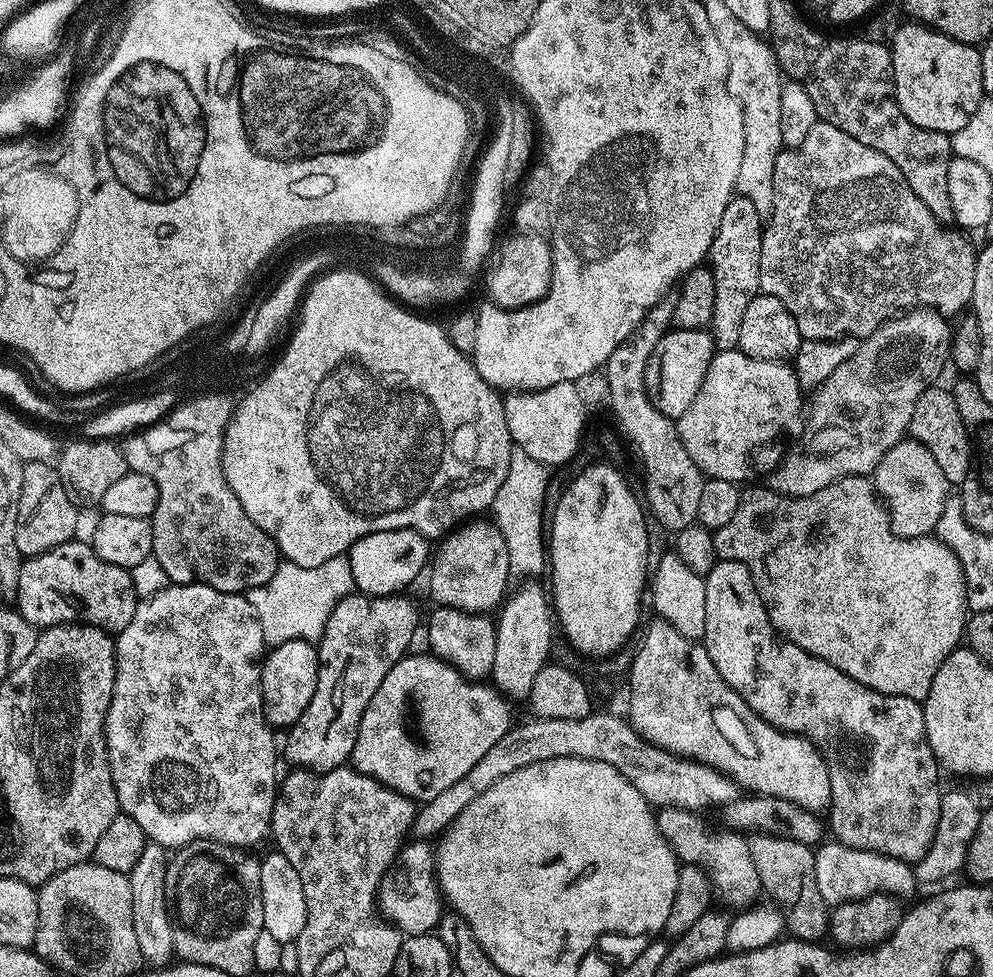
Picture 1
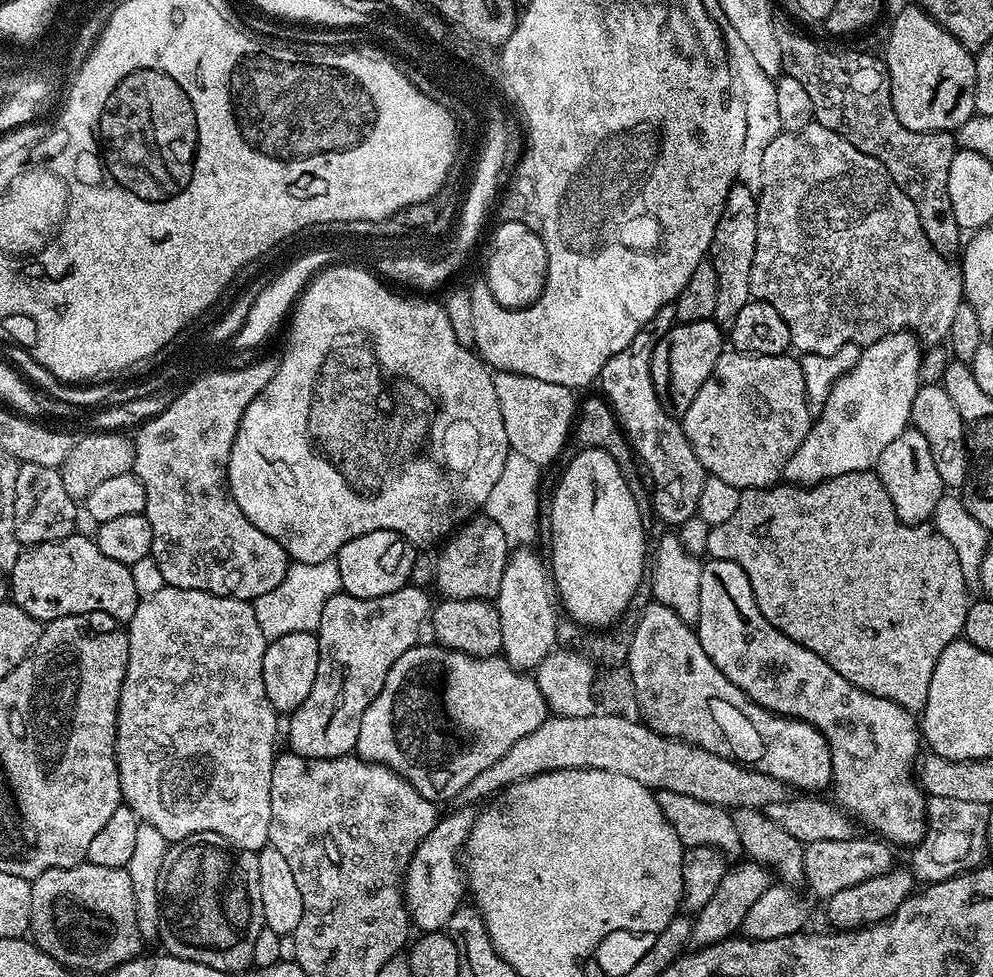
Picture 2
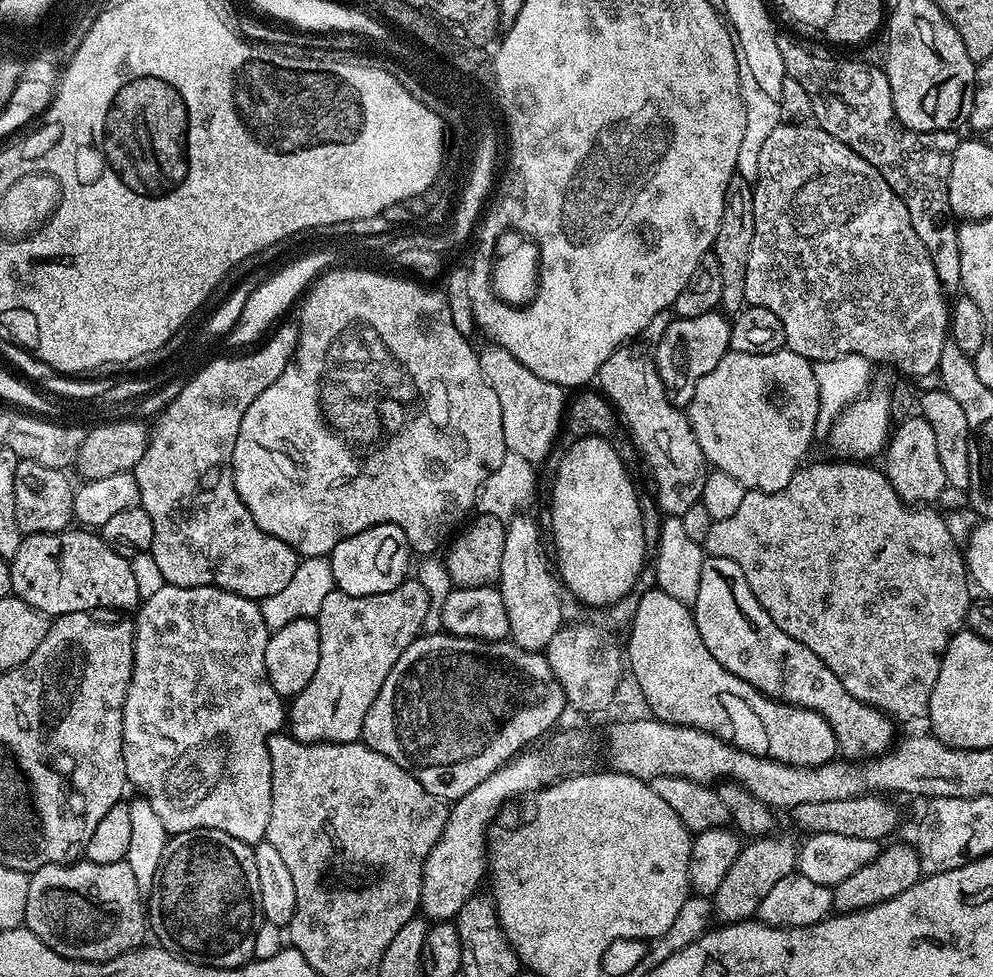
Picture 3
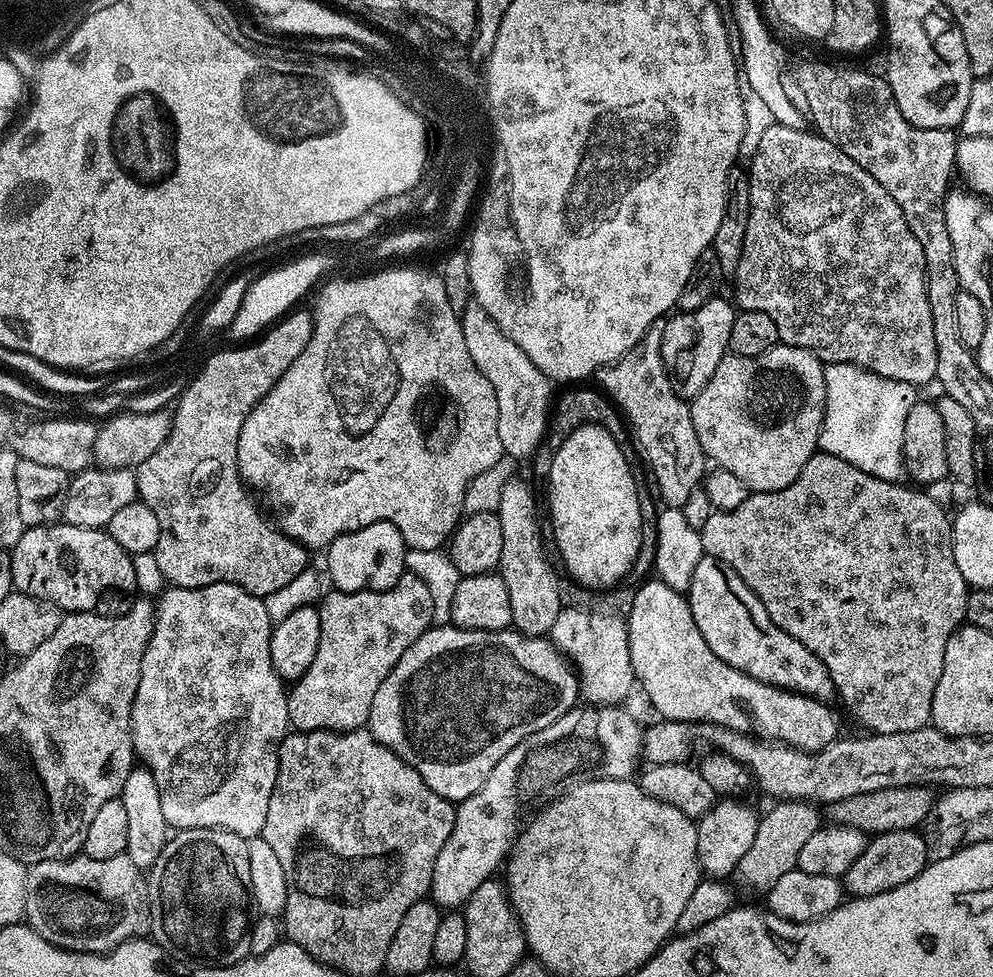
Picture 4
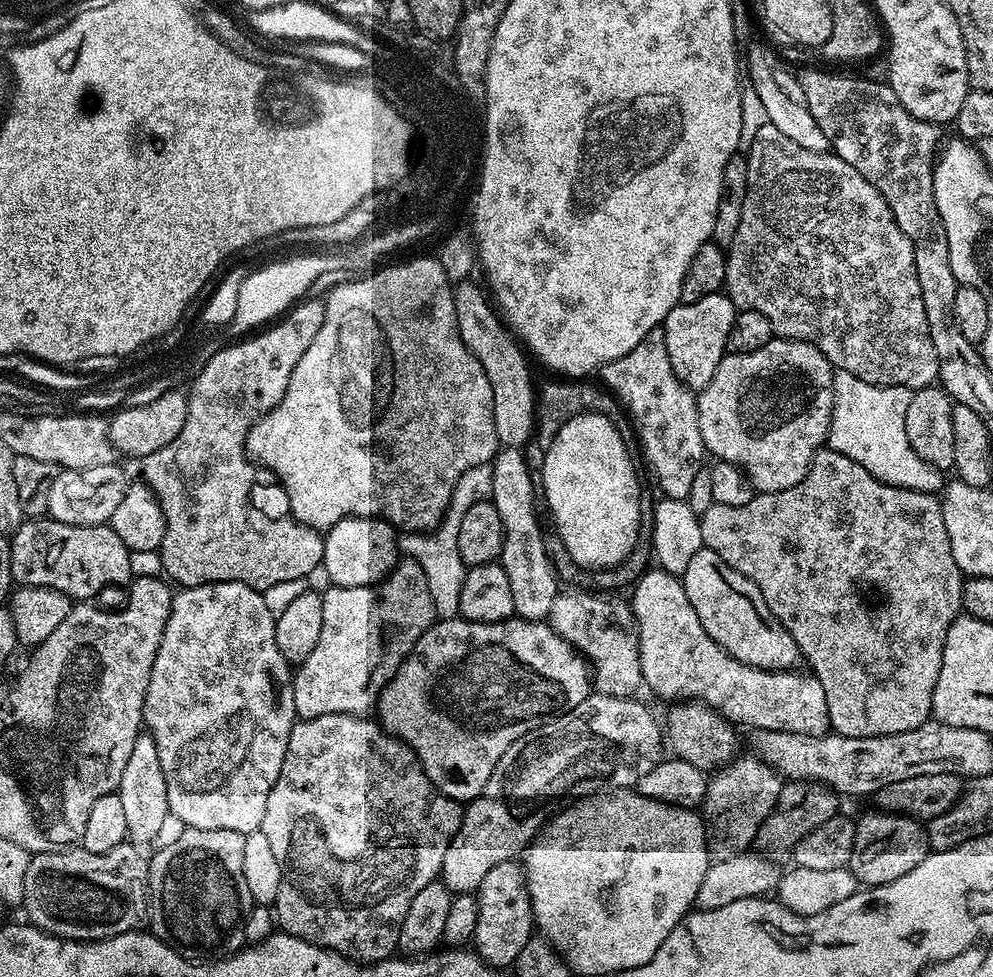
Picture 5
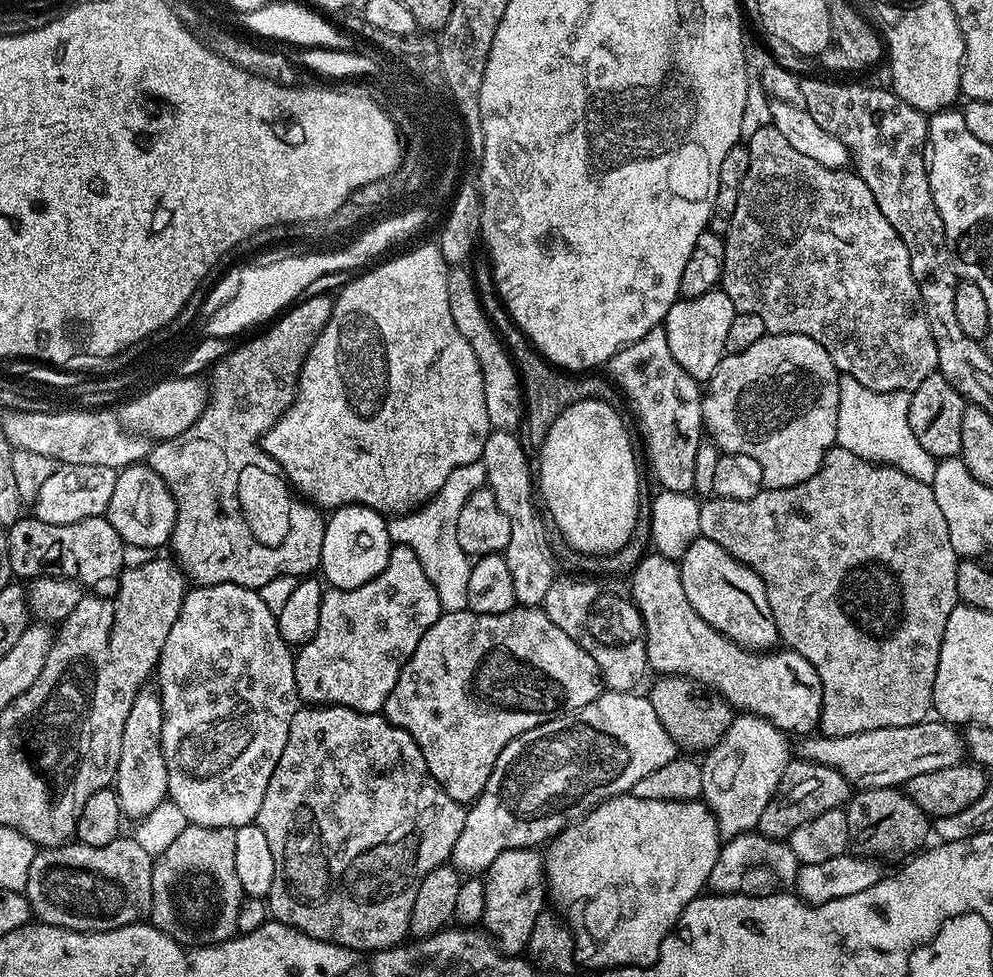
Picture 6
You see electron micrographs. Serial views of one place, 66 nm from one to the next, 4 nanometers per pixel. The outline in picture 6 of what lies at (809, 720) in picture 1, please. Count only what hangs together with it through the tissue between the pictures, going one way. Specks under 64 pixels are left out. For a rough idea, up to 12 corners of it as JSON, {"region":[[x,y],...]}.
{"region":[[718,542],[678,563],[690,606],[749,650],[780,640],[762,578]]}

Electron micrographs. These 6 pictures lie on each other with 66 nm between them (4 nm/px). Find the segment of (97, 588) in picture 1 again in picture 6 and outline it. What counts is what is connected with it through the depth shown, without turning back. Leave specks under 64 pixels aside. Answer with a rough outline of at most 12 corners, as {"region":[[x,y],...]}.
{"region":[[107,515],[8,528],[12,575],[115,581],[124,540]]}

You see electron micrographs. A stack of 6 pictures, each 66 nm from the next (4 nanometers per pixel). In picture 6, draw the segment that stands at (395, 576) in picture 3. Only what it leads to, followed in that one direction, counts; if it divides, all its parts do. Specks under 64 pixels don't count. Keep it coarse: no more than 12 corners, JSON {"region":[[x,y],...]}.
{"region":[[361,504],[327,517],[319,571],[332,588],[386,570],[388,520]]}

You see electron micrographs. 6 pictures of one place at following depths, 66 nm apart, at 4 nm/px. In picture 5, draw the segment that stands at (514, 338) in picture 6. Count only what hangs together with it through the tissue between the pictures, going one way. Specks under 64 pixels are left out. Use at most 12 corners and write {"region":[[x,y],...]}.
{"region":[[588,378],[539,385],[536,426],[522,449],[540,473],[558,430],[578,414],[614,422],[632,450],[638,437],[619,400]]}

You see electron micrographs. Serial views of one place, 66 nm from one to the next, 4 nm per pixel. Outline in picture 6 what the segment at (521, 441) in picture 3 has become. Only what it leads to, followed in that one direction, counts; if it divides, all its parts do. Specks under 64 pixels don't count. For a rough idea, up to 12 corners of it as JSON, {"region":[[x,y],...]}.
{"region":[[451,269],[450,314],[482,370],[497,432],[524,418],[520,373],[477,294],[471,271]]}

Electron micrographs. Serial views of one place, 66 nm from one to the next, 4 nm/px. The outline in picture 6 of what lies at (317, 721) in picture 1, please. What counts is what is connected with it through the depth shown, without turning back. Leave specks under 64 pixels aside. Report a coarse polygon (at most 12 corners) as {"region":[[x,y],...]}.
{"region":[[395,545],[366,586],[325,591],[294,656],[308,706],[380,712],[441,615]]}

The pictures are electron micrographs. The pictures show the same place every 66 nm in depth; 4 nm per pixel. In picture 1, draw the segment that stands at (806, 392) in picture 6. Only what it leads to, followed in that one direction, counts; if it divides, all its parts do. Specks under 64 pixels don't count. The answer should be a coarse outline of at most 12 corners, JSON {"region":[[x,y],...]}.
{"region":[[720,350],[675,421],[705,477],[741,482],[800,412],[791,363]]}

